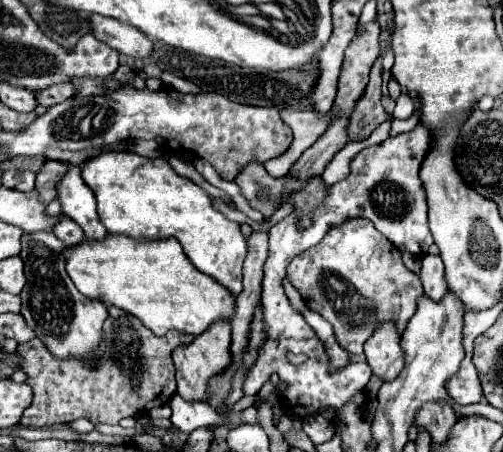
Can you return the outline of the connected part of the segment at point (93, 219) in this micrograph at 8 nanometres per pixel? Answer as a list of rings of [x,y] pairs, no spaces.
[[[73,165],[69,169],[69,175],[65,175],[65,179],[61,179],[61,187],[57,187],[57,189],[59,189],[63,213],[85,231],[87,239],[99,241],[109,235],[109,231],[105,229],[105,225],[99,219],[95,195],[83,183],[81,171],[77,171],[77,165]]]

